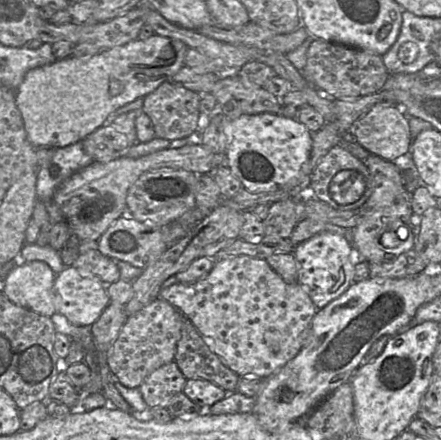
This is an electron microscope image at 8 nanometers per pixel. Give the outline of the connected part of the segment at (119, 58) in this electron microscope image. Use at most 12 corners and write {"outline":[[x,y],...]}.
{"outline":[[161,35],[29,70],[27,138],[65,147],[183,66]]}

